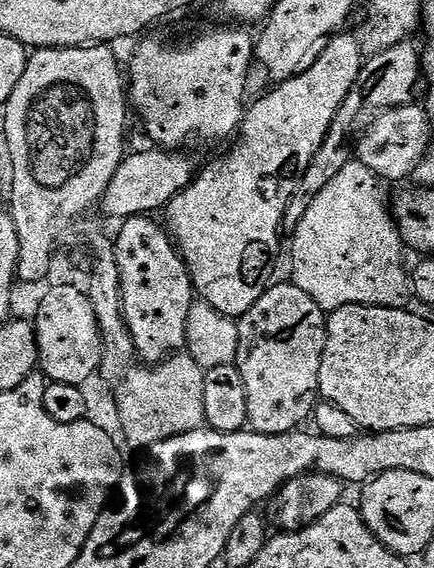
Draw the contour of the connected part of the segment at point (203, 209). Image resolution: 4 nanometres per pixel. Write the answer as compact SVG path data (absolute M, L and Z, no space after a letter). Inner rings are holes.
M345 35L332 37L316 53L308 67L290 80L280 81L254 104L252 101L244 120L241 121L239 135L236 137L237 145L226 156L219 157L214 164L207 165L202 172L200 169L194 175L193 182L182 192L178 192L168 206L167 231L177 245L181 257L185 259L193 291L200 299L215 306L218 317L245 316L247 310L251 310L251 306L259 302L259 298L274 279L273 263L281 252L281 223L287 210L287 202L291 194L295 194L295 186L299 186L307 166L311 166L315 150L323 146L335 114L343 106L351 86L355 86L361 73L361 44L355 37Z

